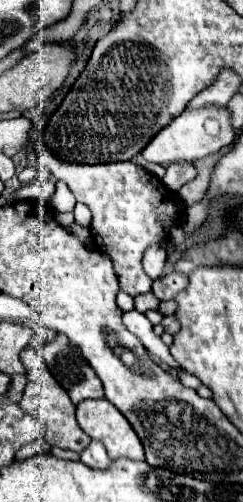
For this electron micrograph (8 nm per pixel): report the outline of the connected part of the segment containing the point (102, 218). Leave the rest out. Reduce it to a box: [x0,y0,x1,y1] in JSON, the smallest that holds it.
[36,148,184,296]

